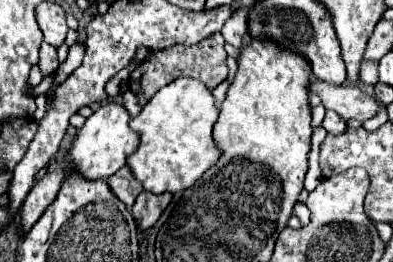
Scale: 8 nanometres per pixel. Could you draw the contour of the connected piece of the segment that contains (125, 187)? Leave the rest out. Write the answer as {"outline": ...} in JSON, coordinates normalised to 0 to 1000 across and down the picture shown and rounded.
{"outline":[[[313,634],[308,649],[298,649],[277,687],[277,710],[288,725],[288,740],[323,786],[333,794],[349,740],[364,733],[364,710],[349,695],[349,679],[338,679],[338,656],[328,649],[328,634]]]}

